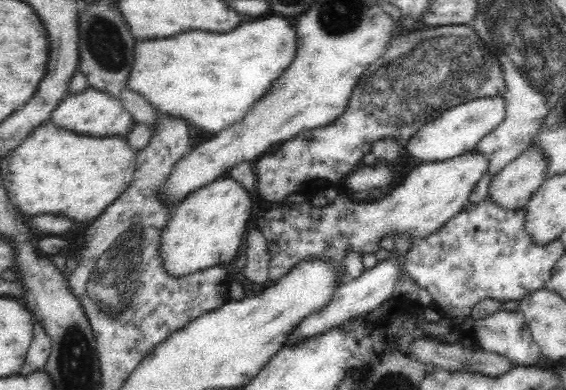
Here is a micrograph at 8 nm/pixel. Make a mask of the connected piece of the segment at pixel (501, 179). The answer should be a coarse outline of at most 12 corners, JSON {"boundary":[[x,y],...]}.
{"boundary":[[532,143],[493,177],[488,196],[524,208],[546,181]]}

